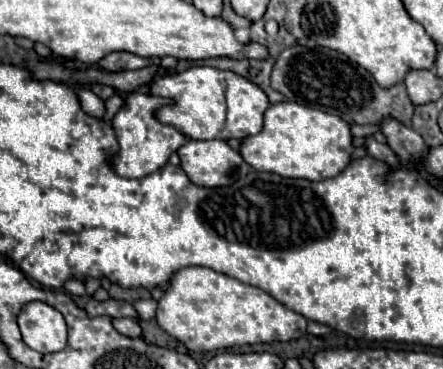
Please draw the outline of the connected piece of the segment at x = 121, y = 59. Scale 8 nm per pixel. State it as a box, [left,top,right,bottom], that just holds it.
[99,52,149,72]

